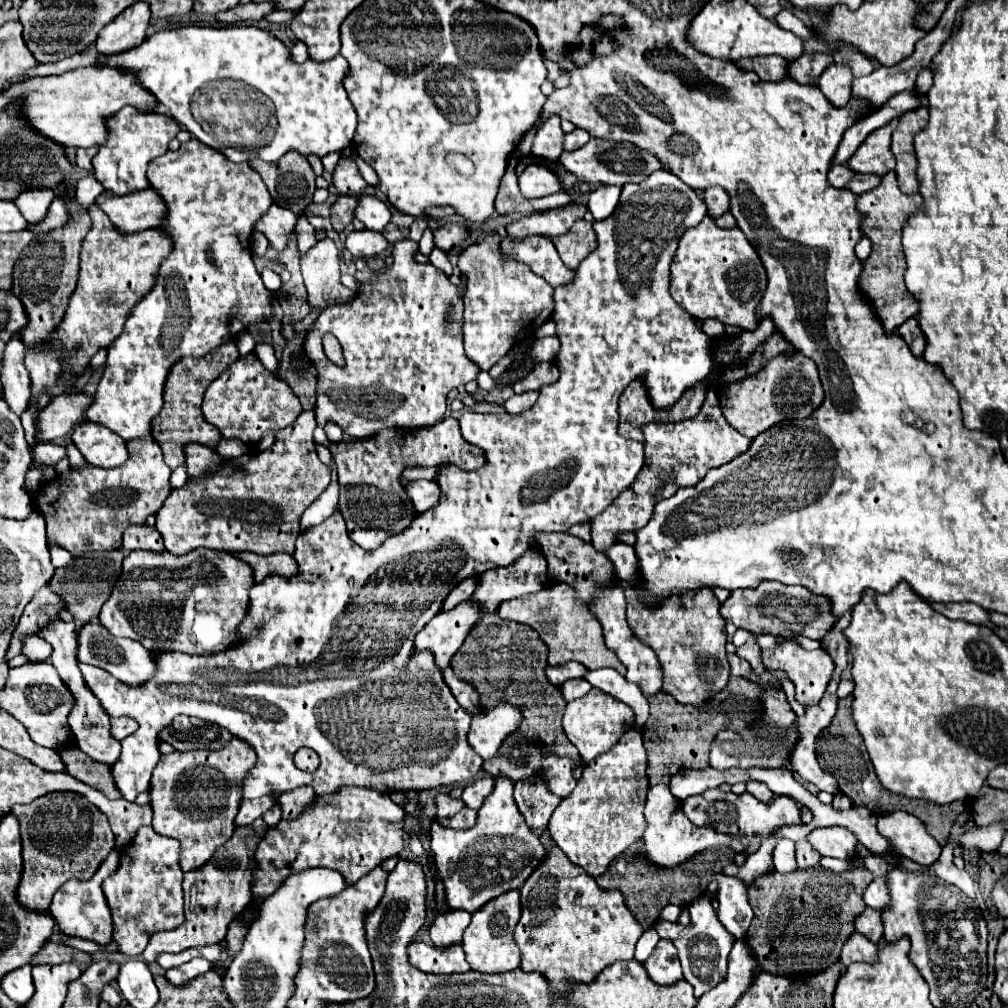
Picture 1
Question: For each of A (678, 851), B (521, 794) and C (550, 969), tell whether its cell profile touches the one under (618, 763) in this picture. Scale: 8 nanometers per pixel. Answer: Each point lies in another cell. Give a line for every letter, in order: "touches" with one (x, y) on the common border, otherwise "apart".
A: touches (644, 814)
B: touches (552, 814)
C: touches (568, 857)

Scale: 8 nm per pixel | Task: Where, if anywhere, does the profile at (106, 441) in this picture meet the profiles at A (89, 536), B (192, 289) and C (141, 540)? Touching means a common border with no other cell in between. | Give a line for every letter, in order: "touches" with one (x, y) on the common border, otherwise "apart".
A: touches (112, 467)
B: touches (107, 428)
C: apart

